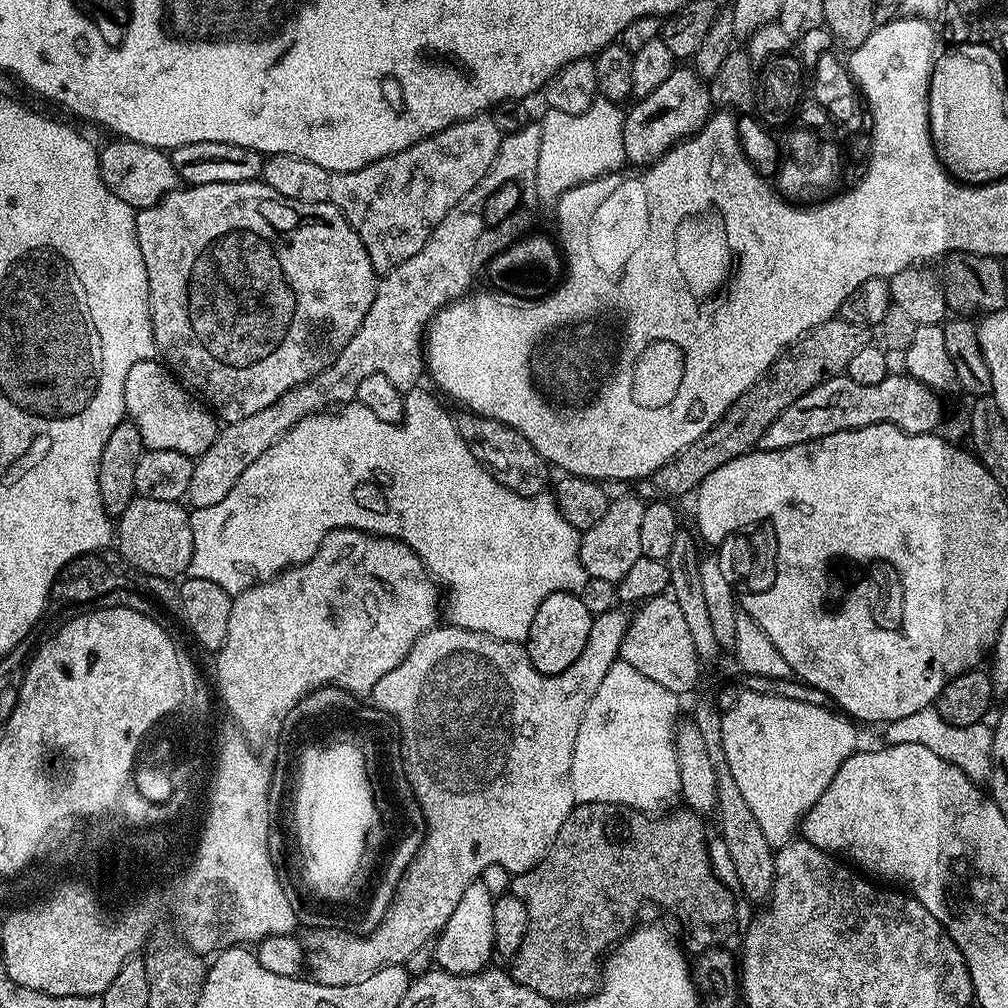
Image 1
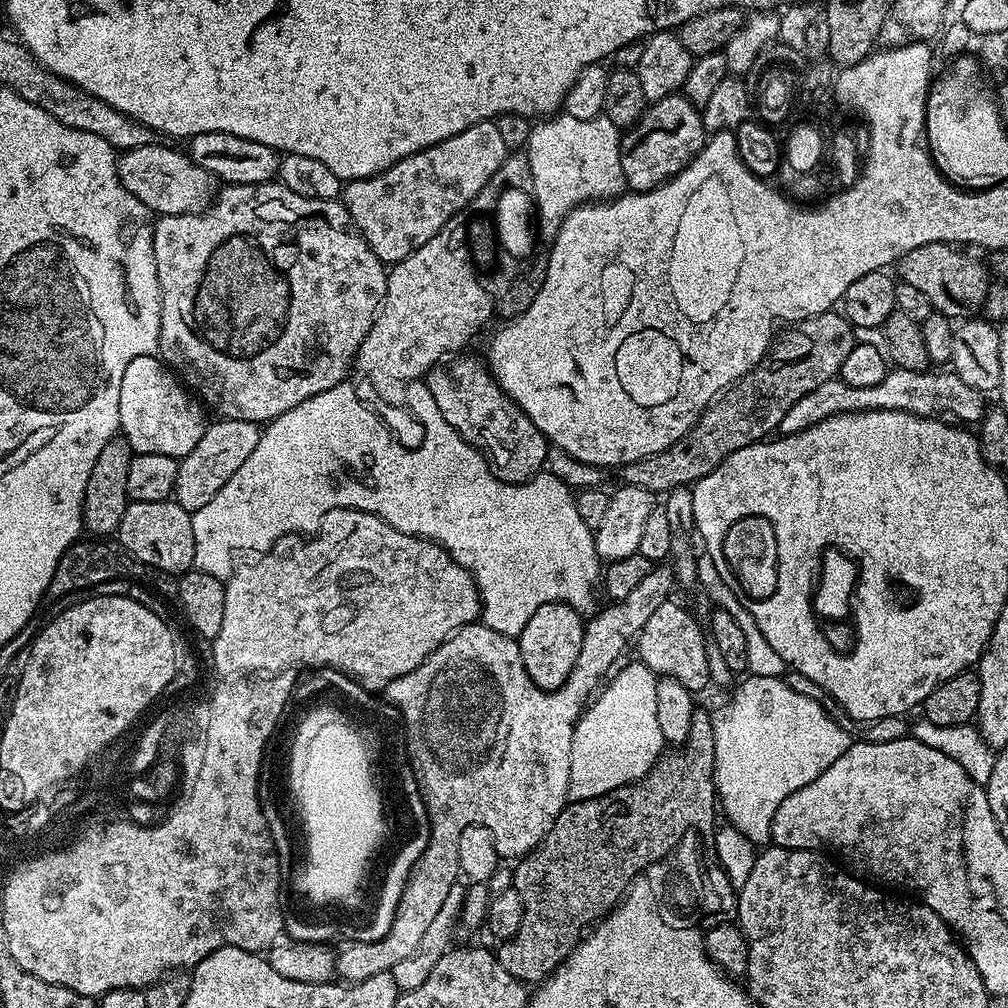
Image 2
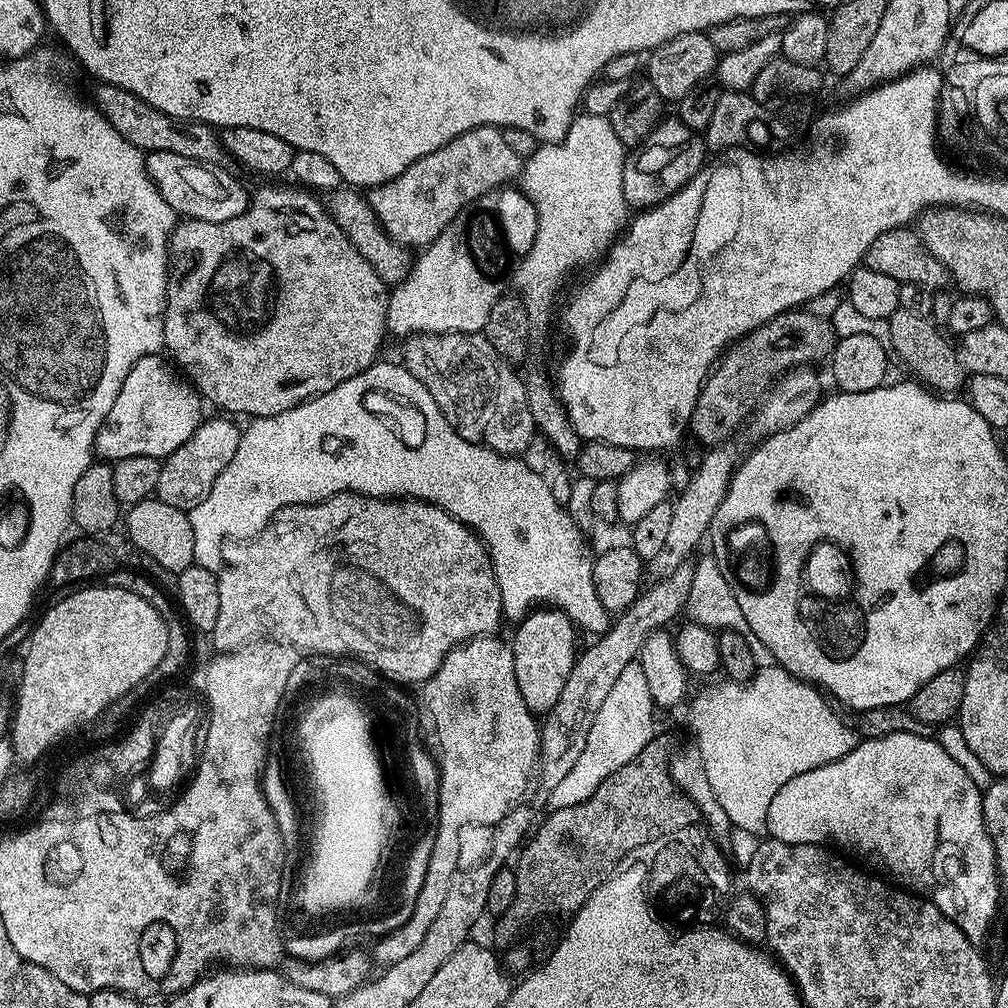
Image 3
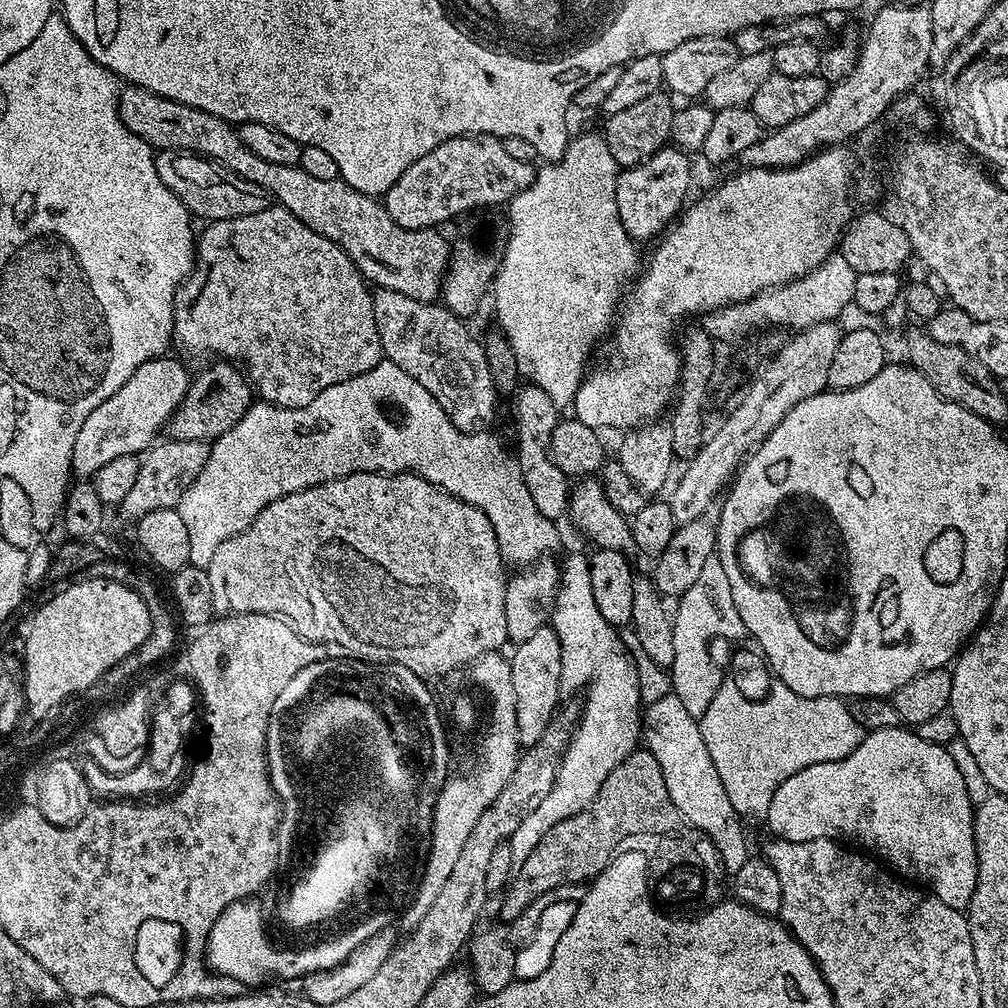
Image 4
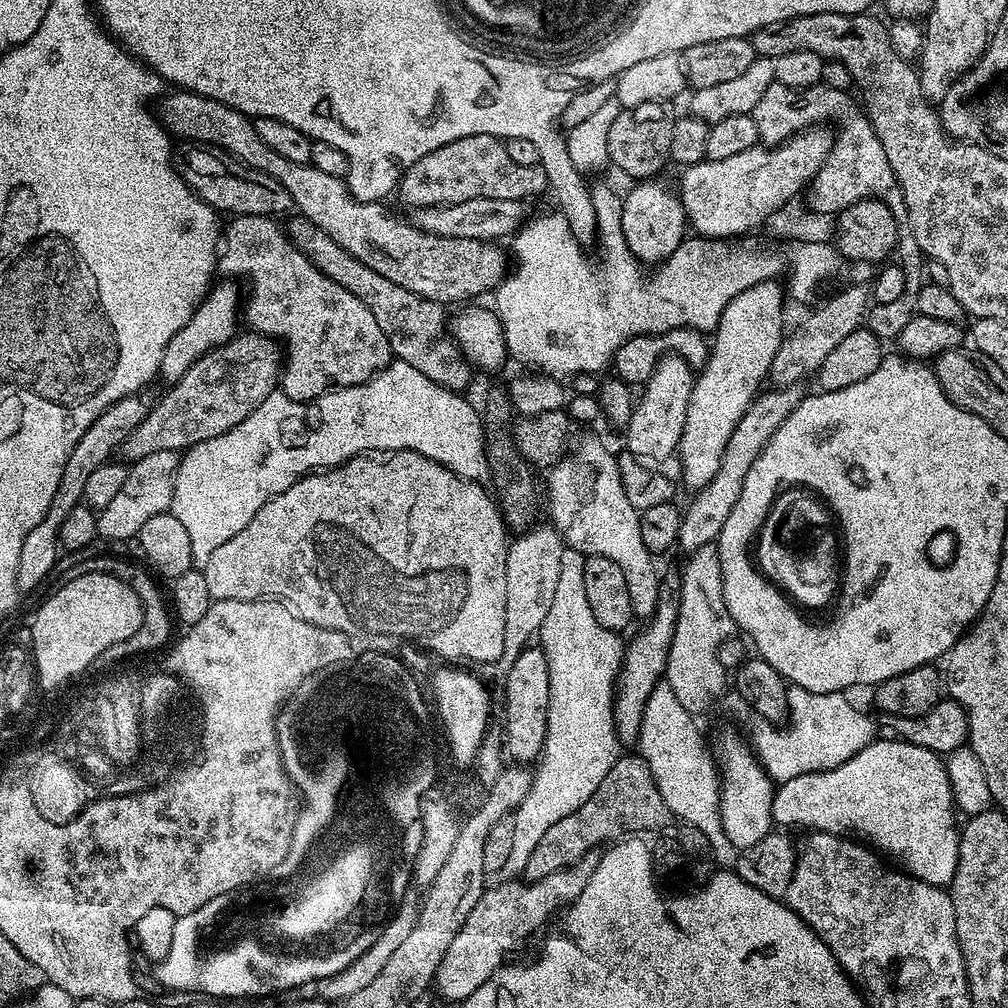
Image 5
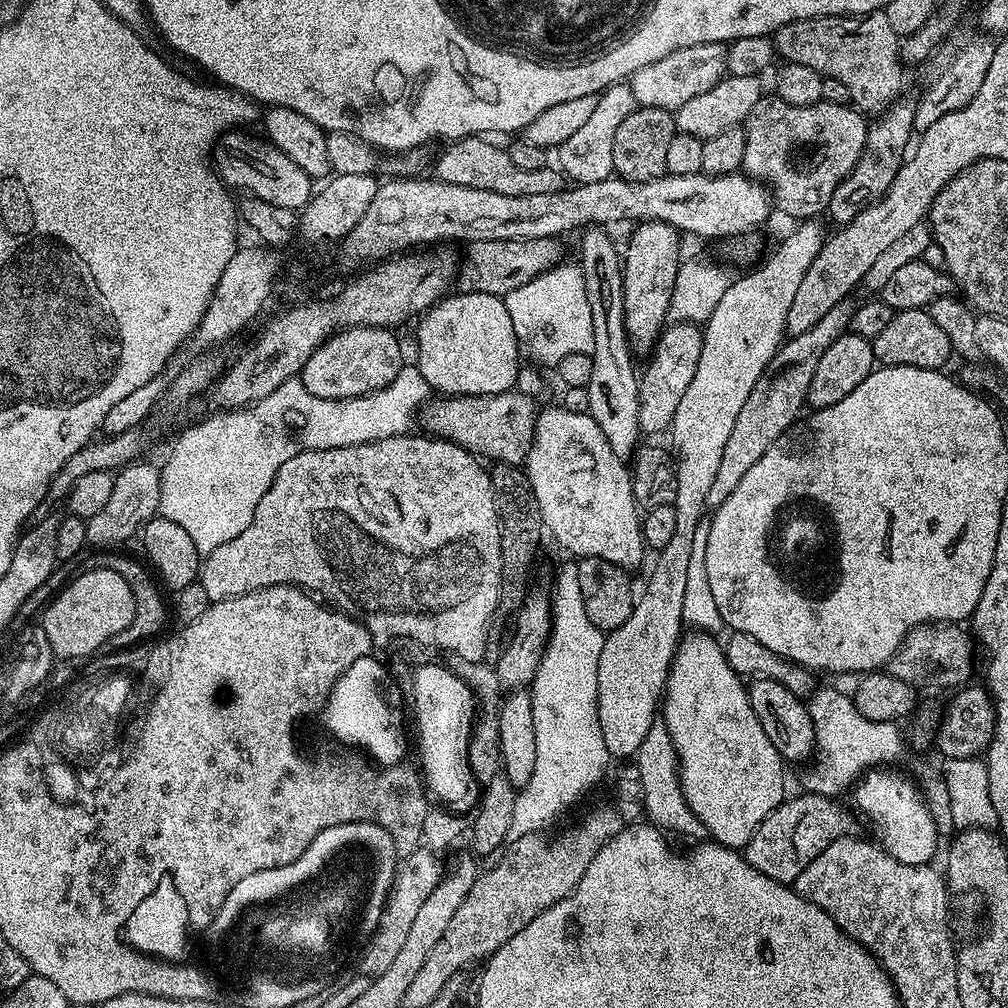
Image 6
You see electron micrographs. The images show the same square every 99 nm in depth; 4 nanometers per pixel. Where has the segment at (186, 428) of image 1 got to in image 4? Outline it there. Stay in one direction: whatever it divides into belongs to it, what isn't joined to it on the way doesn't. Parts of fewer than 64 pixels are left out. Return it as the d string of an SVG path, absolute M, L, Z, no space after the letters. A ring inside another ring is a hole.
M156 357L143 363L110 399L90 412L74 442L74 454L71 455L73 477L95 477L96 472L106 466L106 462L139 455L155 443L158 432L162 432L172 419L192 381L185 368L169 358Z

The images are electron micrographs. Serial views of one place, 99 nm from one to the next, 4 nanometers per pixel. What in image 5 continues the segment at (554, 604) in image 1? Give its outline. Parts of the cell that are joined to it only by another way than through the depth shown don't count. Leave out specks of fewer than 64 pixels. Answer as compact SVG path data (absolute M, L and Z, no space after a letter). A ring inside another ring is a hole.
M527 646L518 654L505 686L505 704L502 717L503 742L507 755L517 765L528 766L539 761L544 751L548 729L548 703L550 702L550 670L546 654L539 646Z

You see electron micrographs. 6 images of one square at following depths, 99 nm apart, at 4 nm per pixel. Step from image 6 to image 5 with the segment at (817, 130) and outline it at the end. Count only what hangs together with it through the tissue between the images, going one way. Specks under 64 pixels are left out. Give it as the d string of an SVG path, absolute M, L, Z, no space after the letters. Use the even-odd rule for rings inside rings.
M824 83L812 88L791 88L785 84L772 84L766 94L762 94L758 106L754 106L751 116L758 126L758 134L765 145L775 146L791 139L806 128L823 125L824 120L840 120L852 108L849 93L843 88L831 88ZM867 115L848 116L844 120L844 129L835 137L832 153L826 158L824 166L813 177L807 189L807 207L813 213L826 212L839 214L854 202L867 200L869 197L882 201L896 217L905 215L904 195L896 182L896 176L890 170L886 150L872 128L872 121Z

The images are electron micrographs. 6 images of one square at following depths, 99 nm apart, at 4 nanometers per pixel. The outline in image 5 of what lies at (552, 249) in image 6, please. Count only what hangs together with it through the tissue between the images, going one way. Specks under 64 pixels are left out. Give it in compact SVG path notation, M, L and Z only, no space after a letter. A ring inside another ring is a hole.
M172 90L169 96L161 95L158 103L158 119L173 137L181 136L184 139L181 141L226 152L248 168L282 182L299 215L330 234L330 238L334 238L342 250L354 254L354 258L370 266L374 274L390 278L390 282L395 282L397 286L406 286L406 290L414 290L414 294L445 306L460 306L464 304L463 300L475 301L472 299L483 292L495 293L509 275L510 256L507 251L504 253L500 249L499 243L474 238L446 238L421 232L415 223L408 221L407 224L391 216L383 208L383 203L356 200L341 177L326 174L311 162L290 162L290 158L274 154L272 147L266 146L266 142L258 138L253 117L244 116L208 96L183 90Z

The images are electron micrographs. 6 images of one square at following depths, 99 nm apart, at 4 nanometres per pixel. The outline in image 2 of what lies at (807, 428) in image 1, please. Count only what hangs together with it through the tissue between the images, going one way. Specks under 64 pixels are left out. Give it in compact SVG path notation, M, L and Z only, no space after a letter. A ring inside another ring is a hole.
M893 367L886 374L886 378L878 382L878 386L850 386L839 378L830 382L822 382L818 390L810 390L806 398L798 398L798 402L794 402L790 410L786 410L778 432L782 436L798 434L831 416L847 412L873 412L874 410L913 412L916 416L951 418L964 426L976 426L979 425L986 411L984 400L986 400L985 393L962 382L962 378L958 378L958 374L951 370L919 372L909 368Z

